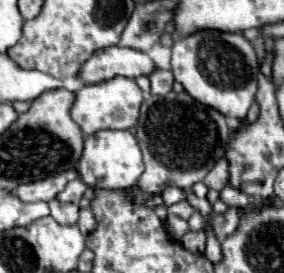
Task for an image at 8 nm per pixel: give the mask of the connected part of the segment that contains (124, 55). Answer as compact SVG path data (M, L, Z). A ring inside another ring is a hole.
M110 46L110 48L98 50L82 66L80 78L84 84L98 84L114 76L126 76L126 78L150 76L154 70L156 70L156 64L146 52Z

